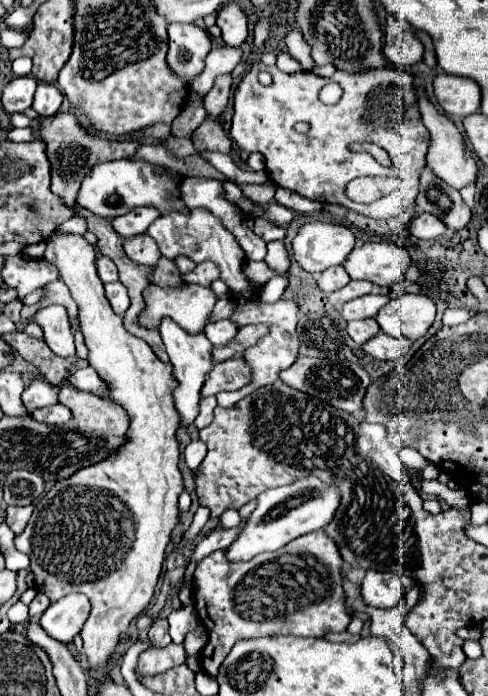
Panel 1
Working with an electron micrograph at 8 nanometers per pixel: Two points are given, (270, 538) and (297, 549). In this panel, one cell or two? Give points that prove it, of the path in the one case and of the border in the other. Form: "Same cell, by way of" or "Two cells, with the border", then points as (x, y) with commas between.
Two cells, with the border (226, 550), (227, 557), (231, 561), (245, 562), (258, 554), (278, 551), (287, 543), (293, 541), (293, 539), (302, 537), (307, 533), (326, 530)

